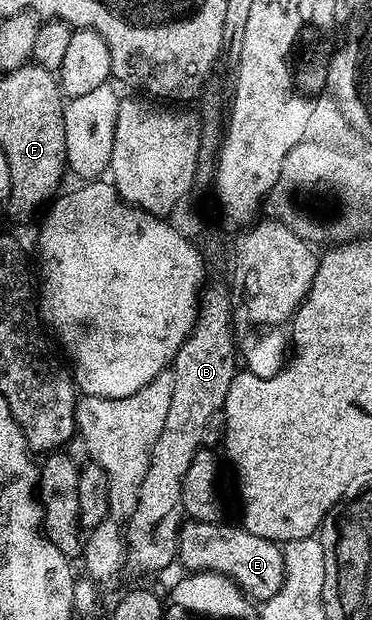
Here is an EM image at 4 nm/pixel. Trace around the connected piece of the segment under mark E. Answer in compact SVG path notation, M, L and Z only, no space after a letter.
M187 519L178 529L177 563L183 564L190 572L215 572L227 576L251 600L264 602L275 596L284 582L282 549L275 541L260 538L237 523L234 524Z

